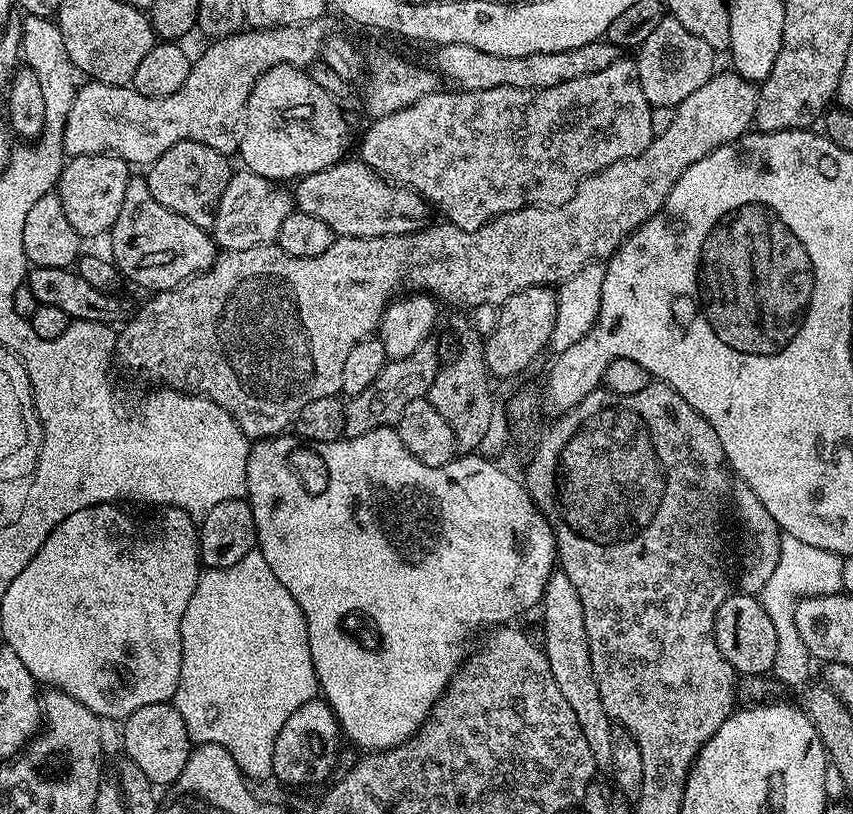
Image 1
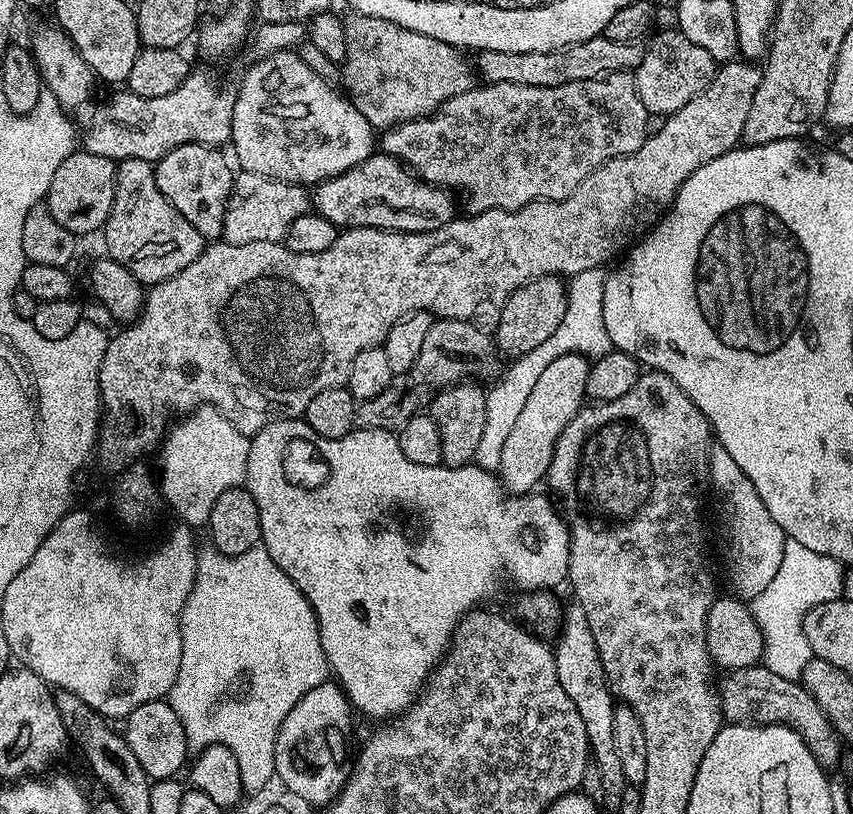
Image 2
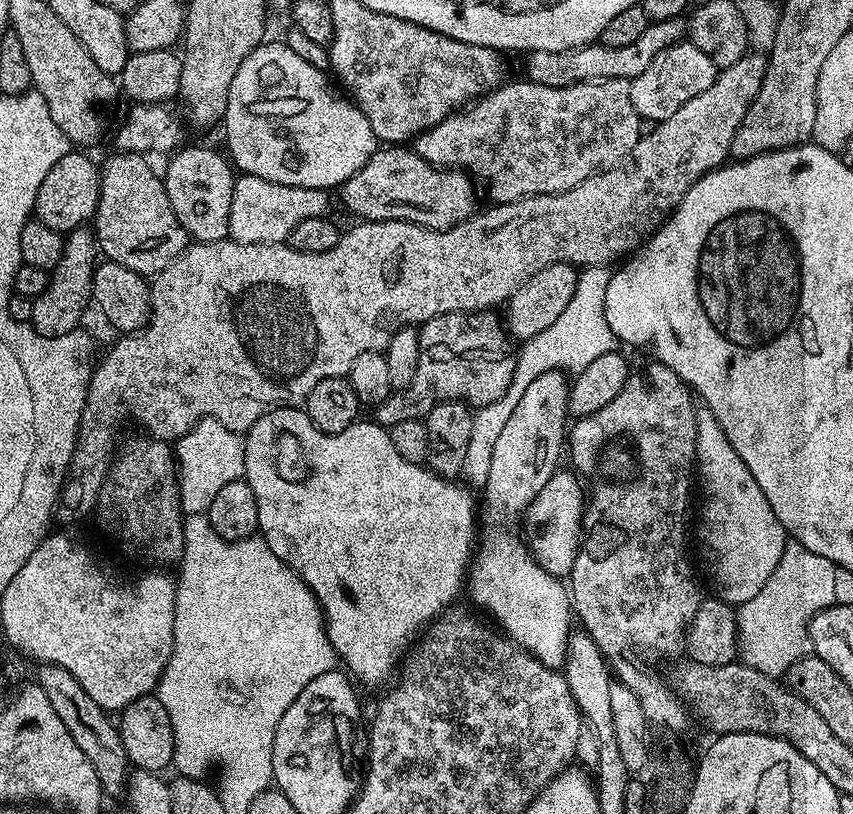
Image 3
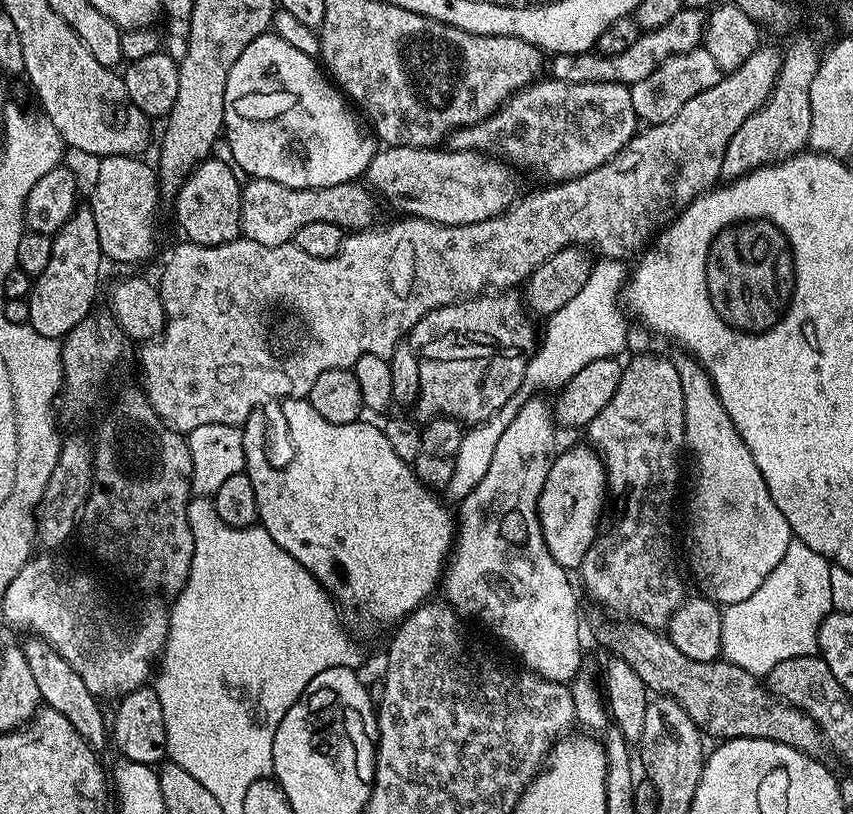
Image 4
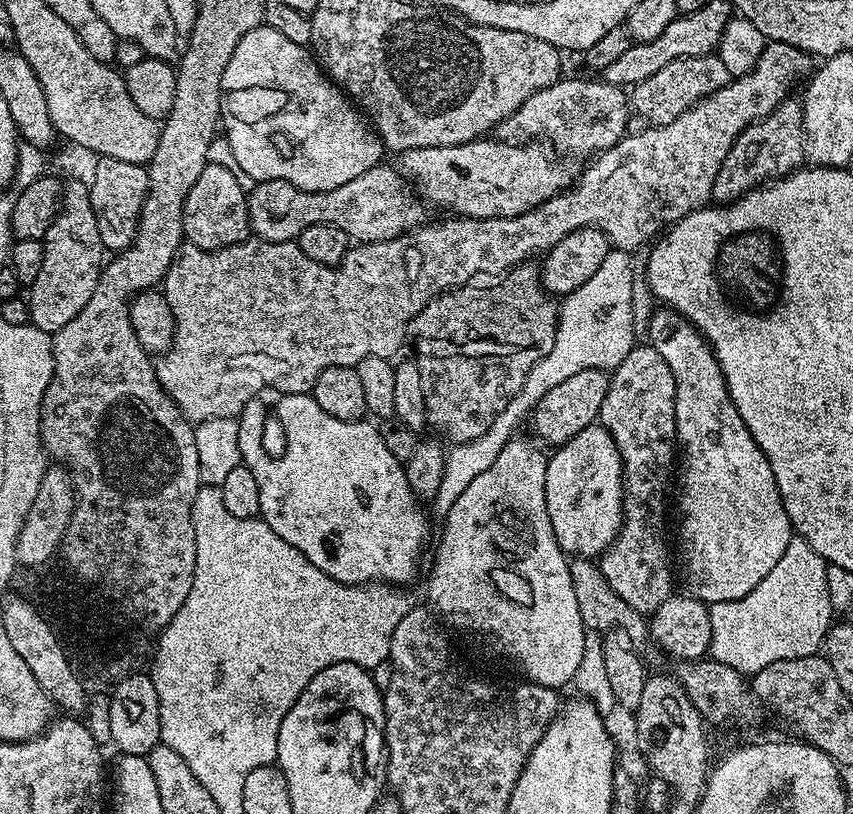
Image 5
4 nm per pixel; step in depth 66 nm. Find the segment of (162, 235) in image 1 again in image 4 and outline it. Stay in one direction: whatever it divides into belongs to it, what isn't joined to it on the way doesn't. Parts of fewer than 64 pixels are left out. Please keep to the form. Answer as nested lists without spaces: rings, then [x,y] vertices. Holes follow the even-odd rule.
[[[102,156],[92,184],[90,207],[94,226],[98,226],[98,242],[105,257],[120,264],[140,264],[156,252],[156,215],[160,212],[162,193],[158,172],[135,156]]]

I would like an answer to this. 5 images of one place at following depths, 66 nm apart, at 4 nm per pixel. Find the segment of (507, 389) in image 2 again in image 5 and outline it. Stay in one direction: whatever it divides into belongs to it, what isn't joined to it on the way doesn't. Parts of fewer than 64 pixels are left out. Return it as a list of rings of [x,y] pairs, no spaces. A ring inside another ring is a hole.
[[[609,250],[602,266],[594,270],[594,274],[588,281],[582,282],[578,290],[571,292],[569,296],[563,297],[559,305],[560,321],[554,338],[554,350],[546,354],[526,374],[526,382],[522,382],[522,390],[510,398],[510,402],[490,422],[486,434],[482,438],[474,438],[465,444],[452,444],[445,453],[444,461],[446,470],[442,474],[442,486],[438,486],[438,494],[430,501],[431,515],[443,518],[450,514],[450,506],[458,502],[458,497],[466,491],[466,486],[490,470],[491,464],[496,461],[498,454],[502,454],[502,446],[510,442],[517,435],[516,427],[525,423],[526,417],[536,407],[541,398],[558,382],[566,382],[566,378],[578,374],[578,370],[590,370],[599,368],[611,370],[616,368],[626,354],[637,343],[634,334],[634,318],[631,317],[631,284],[634,275],[632,268],[633,257],[629,253],[619,250]]]

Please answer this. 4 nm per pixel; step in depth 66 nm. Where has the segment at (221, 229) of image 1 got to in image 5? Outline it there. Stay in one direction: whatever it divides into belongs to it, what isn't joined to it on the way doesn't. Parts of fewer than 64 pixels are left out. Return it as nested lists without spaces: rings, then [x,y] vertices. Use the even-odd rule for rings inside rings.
[[[381,162],[375,168],[350,178],[346,186],[325,192],[307,192],[285,180],[261,180],[248,193],[248,223],[259,239],[270,242],[292,242],[306,230],[306,226],[338,226],[346,230],[353,241],[373,244],[379,240],[393,240],[405,236],[413,228],[425,223],[425,201],[421,200],[411,184],[395,167],[387,168]]]

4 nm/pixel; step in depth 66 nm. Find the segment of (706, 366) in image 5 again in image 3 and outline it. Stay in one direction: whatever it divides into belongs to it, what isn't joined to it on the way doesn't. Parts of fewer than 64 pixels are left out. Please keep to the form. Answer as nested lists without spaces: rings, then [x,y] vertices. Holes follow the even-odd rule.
[[[707,410],[697,411],[696,414],[696,464],[698,465],[698,488],[704,491],[704,501],[700,504],[700,528],[704,531],[704,548],[708,551],[708,564],[712,567],[712,576],[716,579],[719,599],[727,604],[739,606],[750,602],[762,586],[774,574],[778,562],[784,553],[786,533],[774,510],[770,510],[770,502],[766,502],[766,494],[762,494],[762,486],[754,482],[754,474],[738,458],[738,452],[726,438],[722,426]]]

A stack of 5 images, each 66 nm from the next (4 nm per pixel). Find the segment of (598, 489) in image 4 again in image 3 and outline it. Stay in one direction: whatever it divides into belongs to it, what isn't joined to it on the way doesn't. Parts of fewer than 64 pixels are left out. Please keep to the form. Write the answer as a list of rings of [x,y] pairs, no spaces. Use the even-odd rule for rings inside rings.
[[[558,470],[550,478],[550,482],[546,482],[534,502],[530,502],[522,524],[523,531],[527,533],[526,543],[536,563],[557,578],[567,577],[574,566],[574,558],[582,539],[582,513],[586,503],[586,492],[580,477],[575,471],[567,471]]]

